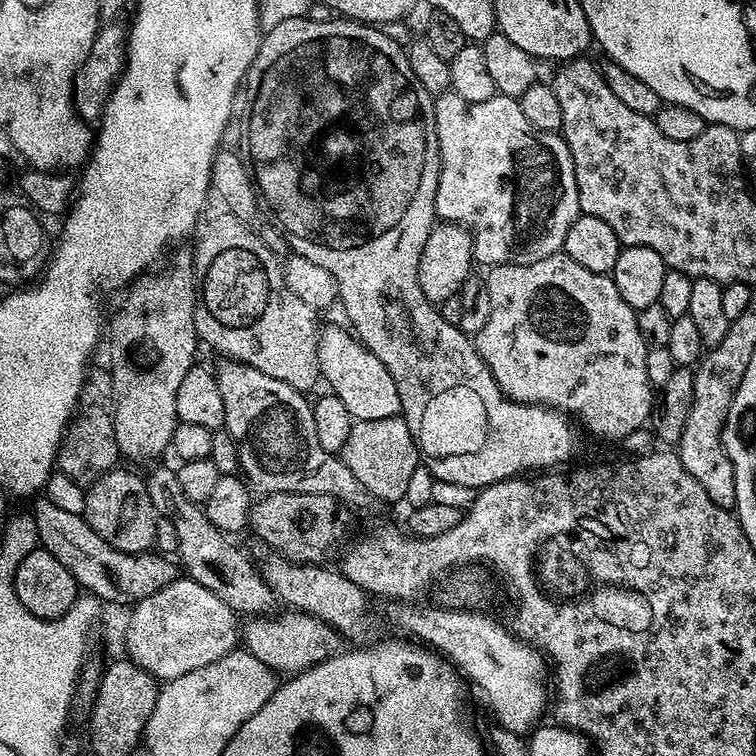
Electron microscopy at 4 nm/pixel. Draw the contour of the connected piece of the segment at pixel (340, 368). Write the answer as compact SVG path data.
M321 327L318 362L323 383L332 387L329 388L331 395L342 398L353 421L400 416L398 386L390 370L386 370L386 366L382 366L382 362L378 362L378 358L374 358L374 354L370 354L370 350L347 327L344 328Z

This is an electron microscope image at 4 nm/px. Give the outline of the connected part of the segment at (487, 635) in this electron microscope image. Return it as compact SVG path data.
M385 599L383 604L384 616L390 623L405 628L409 637L446 657L484 691L499 727L528 734L545 719L544 707L550 704L550 684L544 681L545 657L505 625L504 629L490 617L476 612L480 610L451 606L426 608L422 602L406 600Z

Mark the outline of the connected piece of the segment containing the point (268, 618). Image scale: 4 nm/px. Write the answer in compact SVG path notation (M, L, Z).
M284 610L281 616L265 614L251 617L242 628L242 644L258 662L262 662L277 674L295 674L313 668L323 660L337 655L342 648L342 637L332 625L322 622L309 612Z

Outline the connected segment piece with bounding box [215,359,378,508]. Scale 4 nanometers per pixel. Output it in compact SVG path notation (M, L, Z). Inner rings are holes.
M225 359L223 363L221 368L215 369L215 374L218 390L222 390L222 406L226 406L224 428L237 442L239 471L253 489L261 488L260 492L264 494L301 492L328 495L337 502L345 500L352 508L377 507L376 497L370 494L370 490L366 490L366 486L362 486L362 482L358 482L358 478L354 478L354 474L350 474L343 459L322 450L318 442L318 430L314 430L312 404L305 393L286 386L286 382L278 382L278 378L270 378L270 374L262 374L262 370L254 370L254 366L241 364L239 360Z

